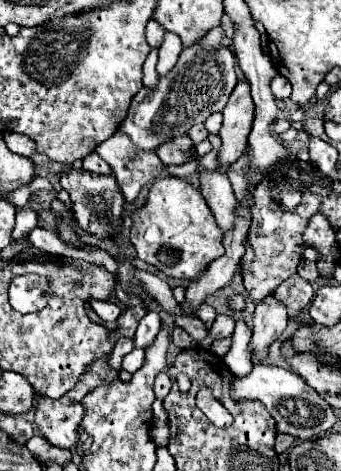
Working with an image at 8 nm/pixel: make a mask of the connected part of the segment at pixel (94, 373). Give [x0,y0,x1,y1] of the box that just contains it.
[35,355,119,449]

